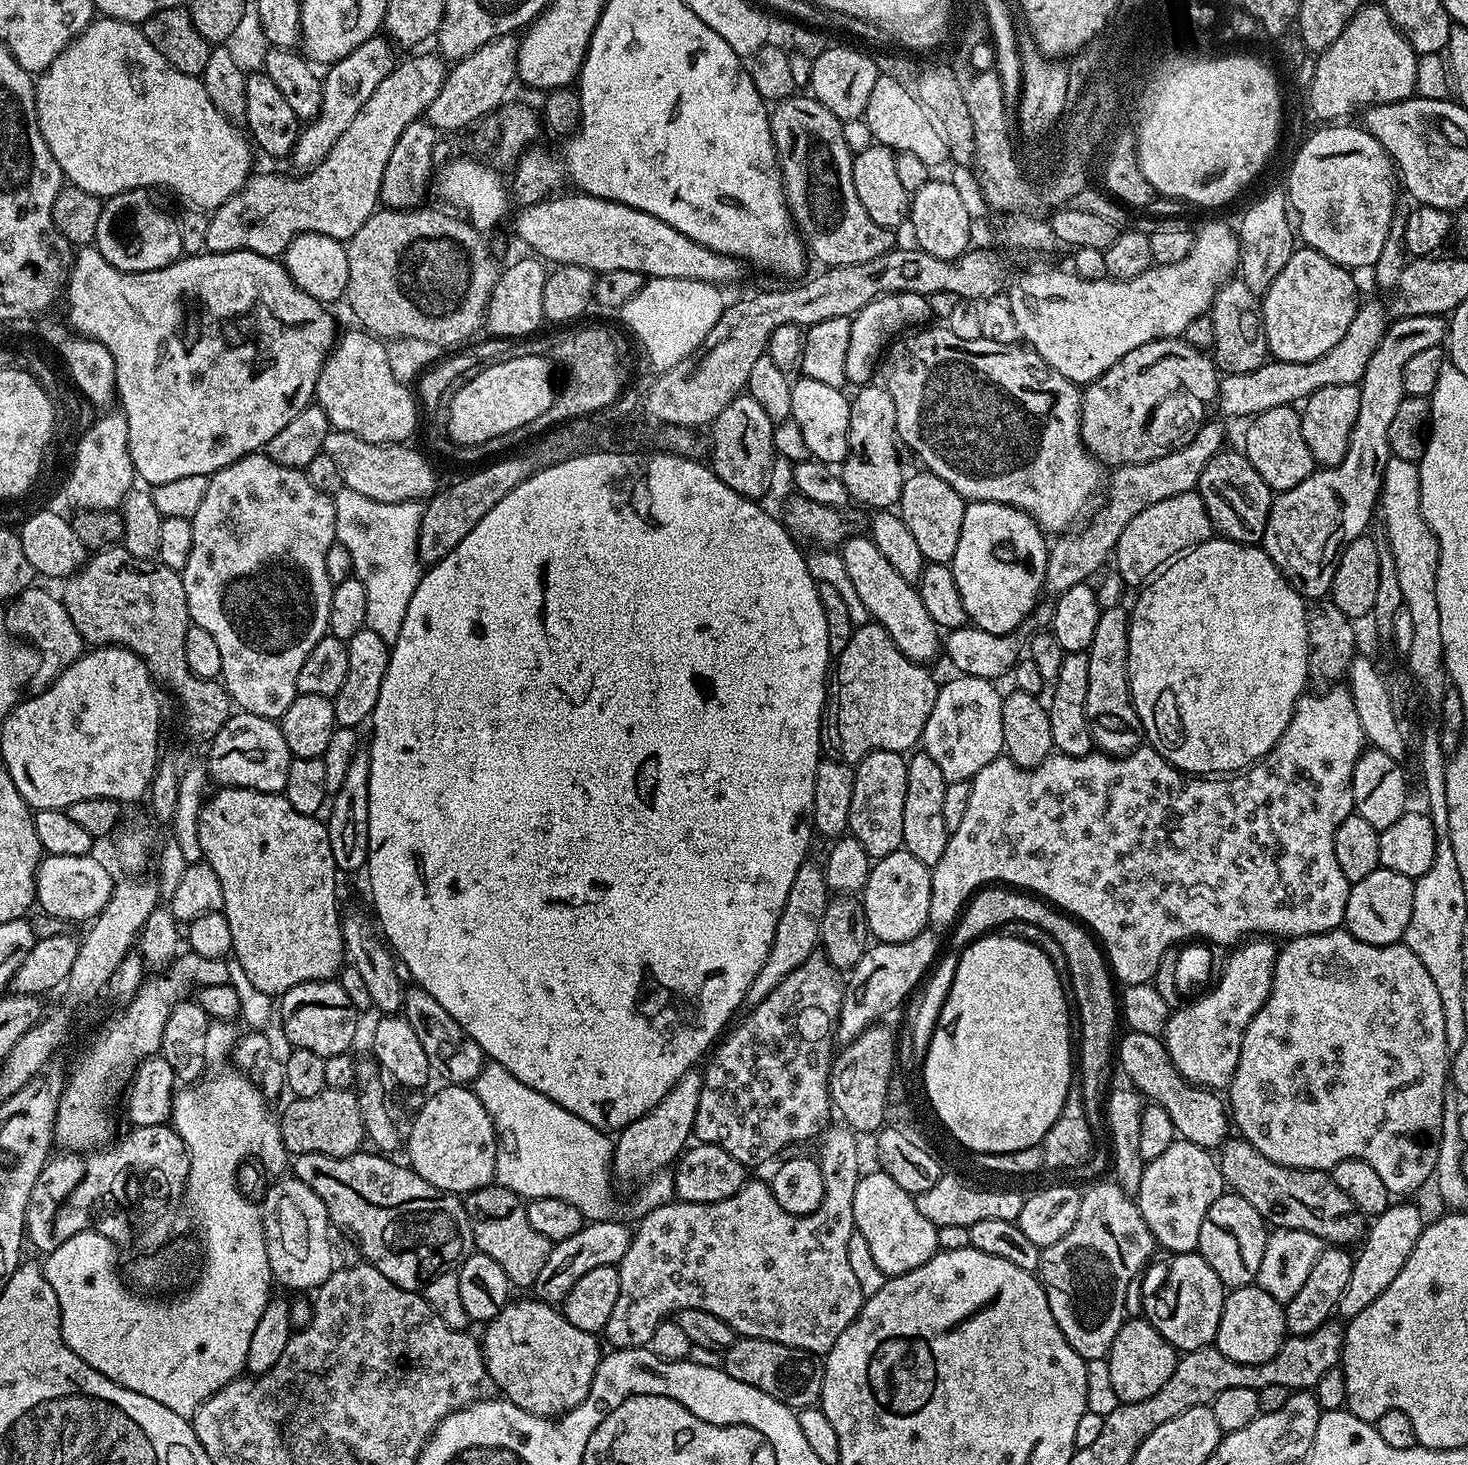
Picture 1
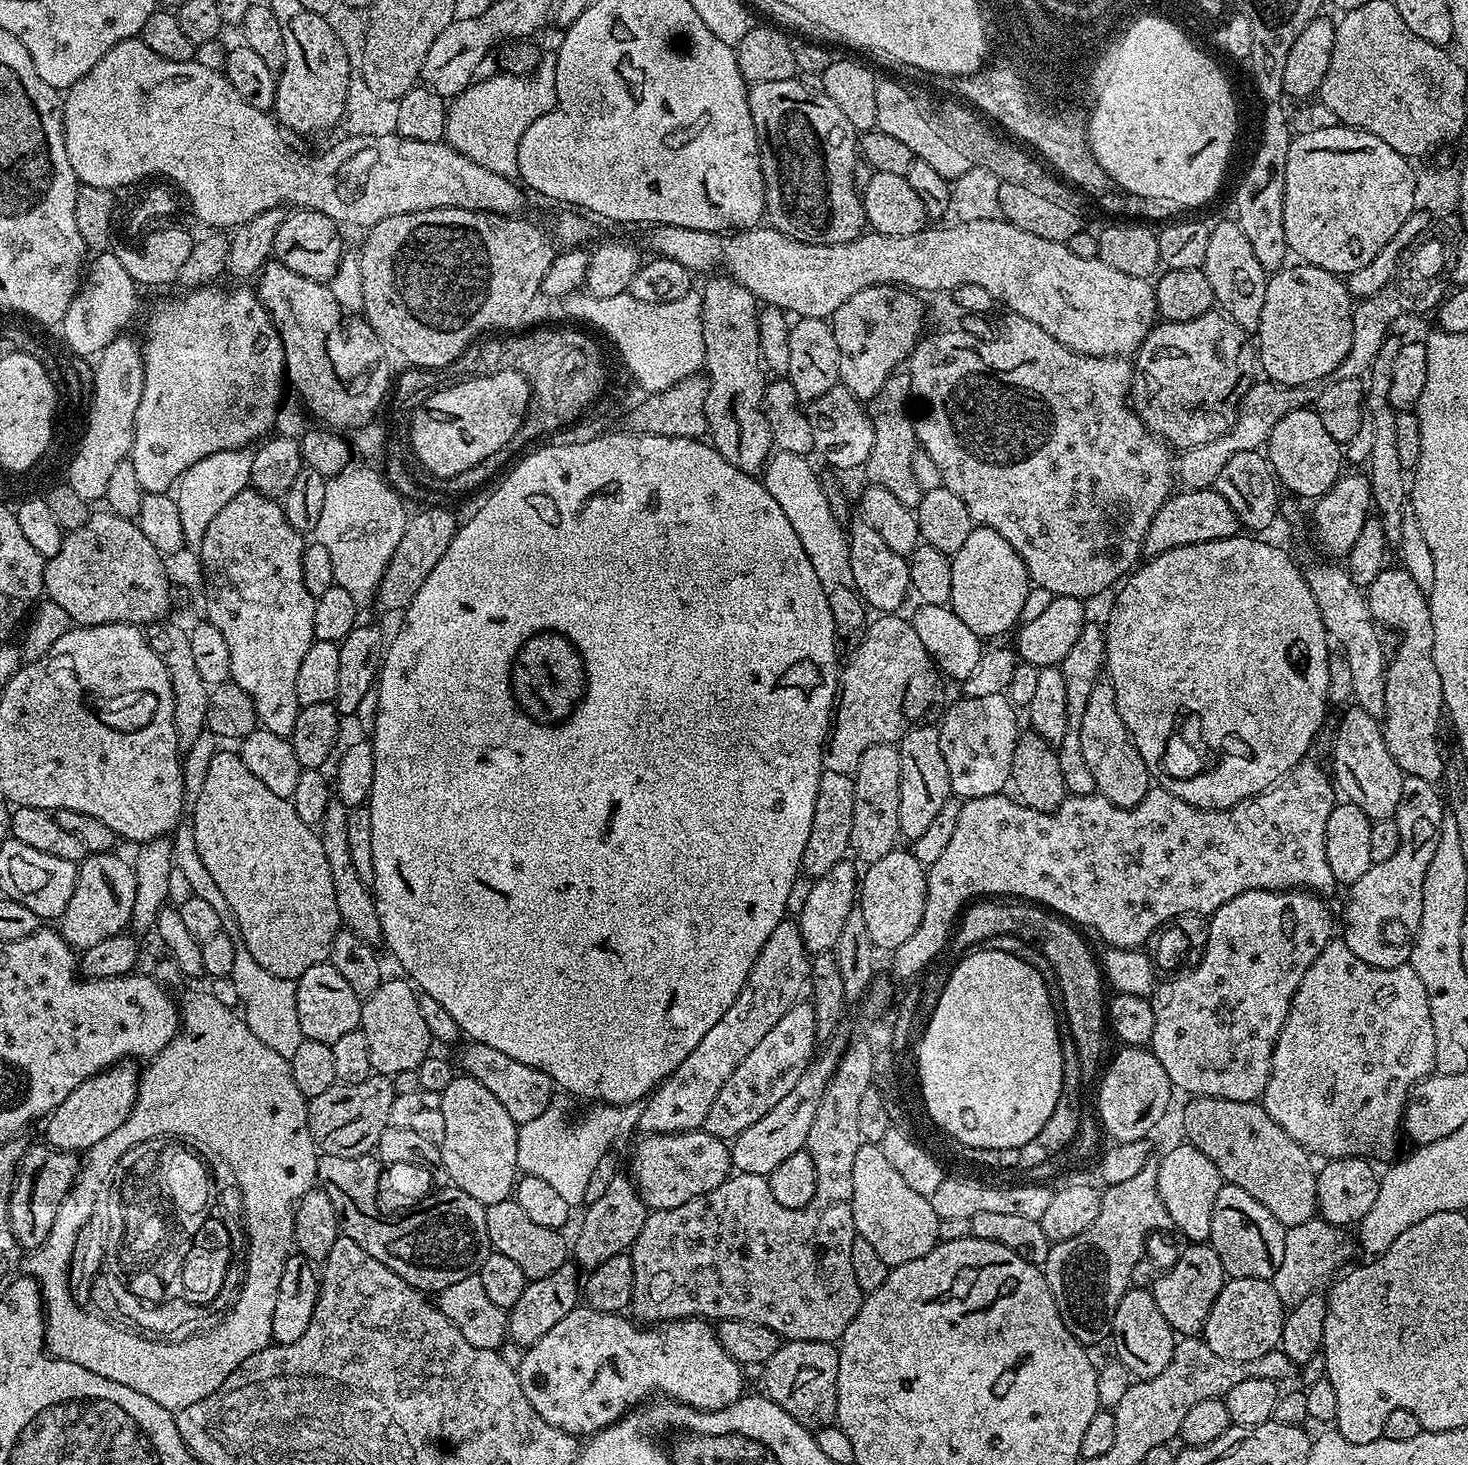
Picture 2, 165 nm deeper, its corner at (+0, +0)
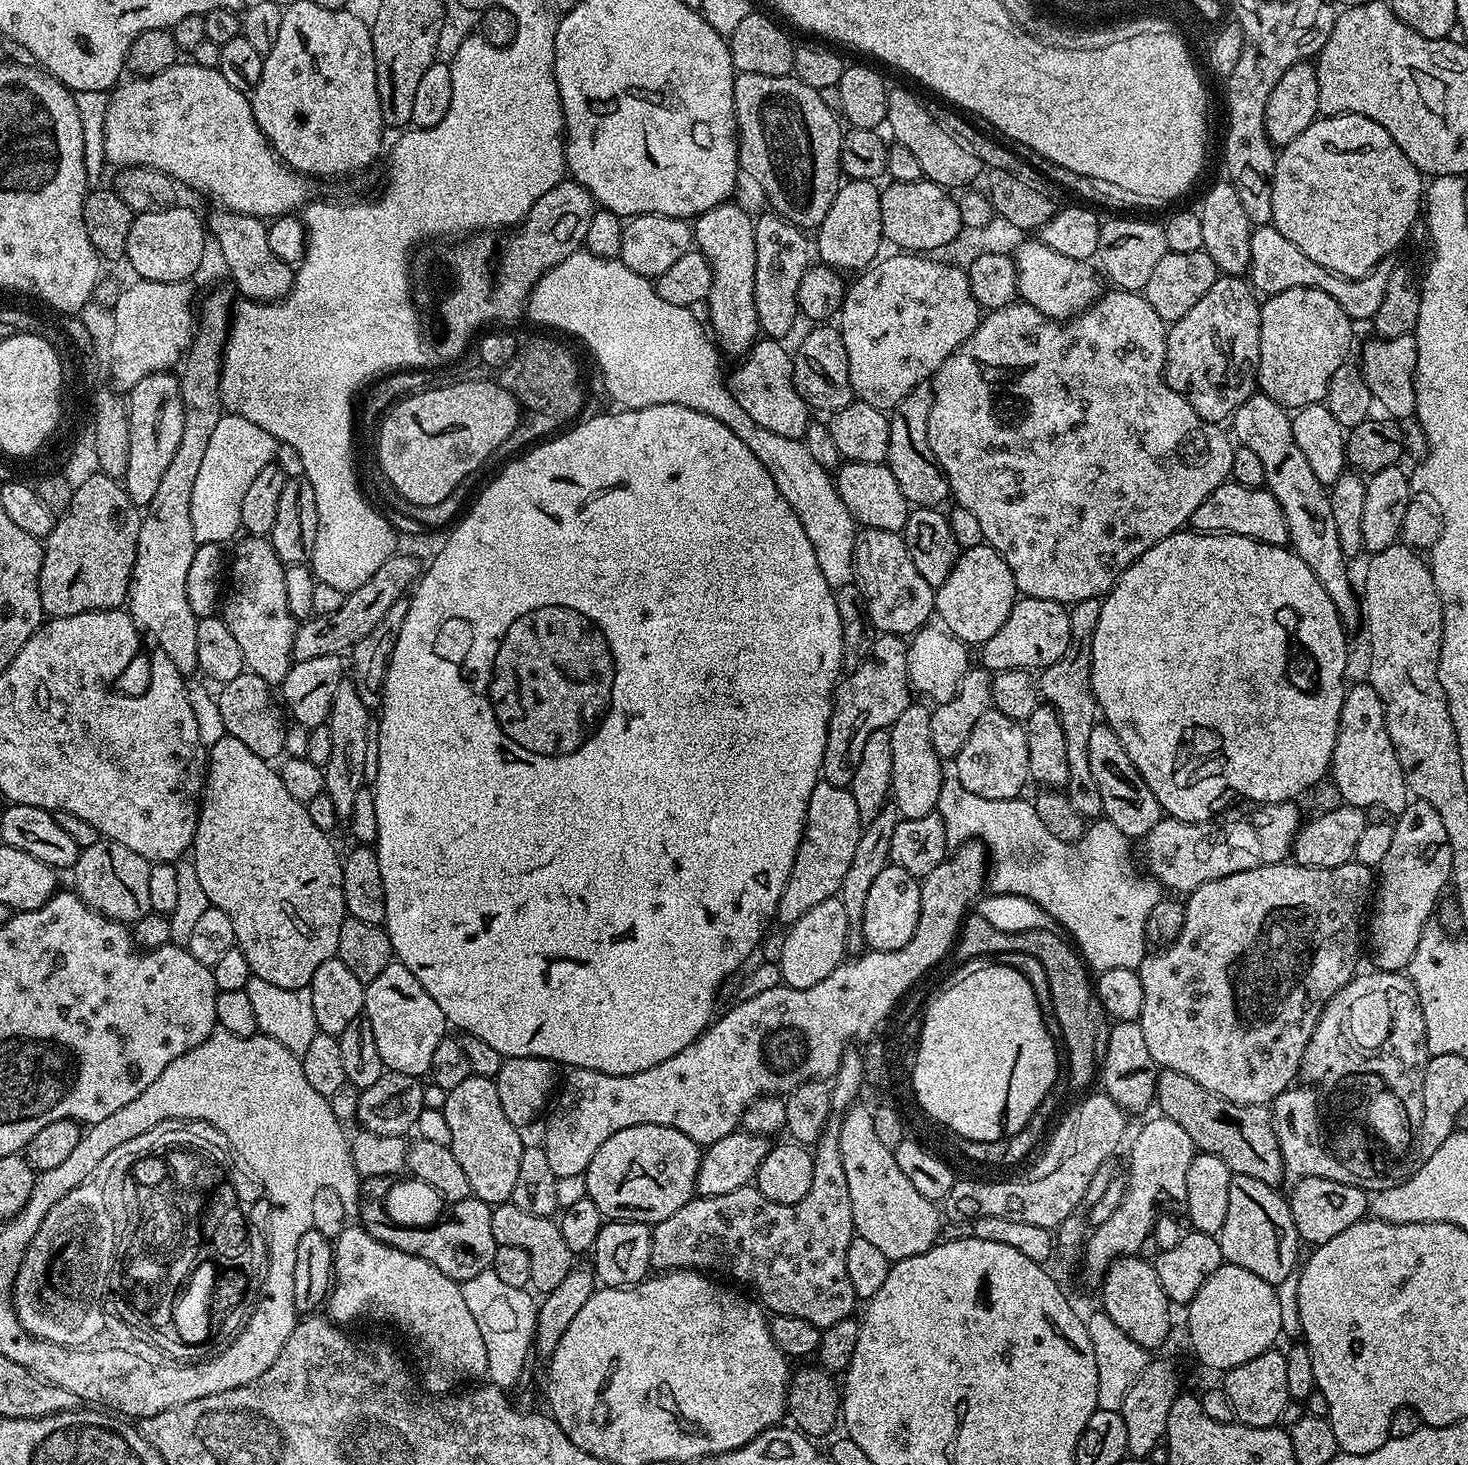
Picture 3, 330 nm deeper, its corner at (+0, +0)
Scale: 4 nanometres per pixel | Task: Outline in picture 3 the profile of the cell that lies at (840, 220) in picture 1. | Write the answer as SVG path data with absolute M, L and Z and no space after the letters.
M737 72L734 82L734 110L740 145L740 172L748 175L754 183L760 184L768 199L767 207L783 220L789 220L805 230L819 228L842 183L840 147L844 141L841 121L837 113L826 106L826 102L822 102L820 89L806 86L806 82L802 82L794 74L771 76Z

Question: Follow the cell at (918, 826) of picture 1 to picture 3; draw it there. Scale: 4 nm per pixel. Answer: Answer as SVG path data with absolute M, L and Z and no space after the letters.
M909 703L890 729L890 754L892 755L891 803L903 819L926 818L926 814L936 811L936 803L946 779L946 773L940 769L942 757L934 750L930 742L930 718L932 708L927 703Z

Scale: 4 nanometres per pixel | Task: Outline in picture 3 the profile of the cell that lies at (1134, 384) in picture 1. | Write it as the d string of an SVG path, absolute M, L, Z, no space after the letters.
M1221 275L1206 290L1205 296L1183 318L1175 320L1168 329L1164 381L1175 392L1182 392L1196 413L1211 424L1227 421L1246 398L1258 388L1260 367L1260 304L1257 293L1247 279Z

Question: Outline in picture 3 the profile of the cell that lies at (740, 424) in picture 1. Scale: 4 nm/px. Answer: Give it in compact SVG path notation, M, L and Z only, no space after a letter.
M732 203L719 204L695 217L694 244L712 267L712 285L706 301L711 335L721 353L729 352L735 358L740 358L752 349L761 335L758 310L754 310L756 225L753 213Z

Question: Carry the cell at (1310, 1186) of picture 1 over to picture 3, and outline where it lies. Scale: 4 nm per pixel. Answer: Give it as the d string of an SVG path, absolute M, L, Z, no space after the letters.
M1167 1070L1161 1071L1156 1078L1155 1103L1160 1104L1159 1111L1166 1118L1178 1122L1186 1134L1190 1134L1190 1142L1200 1152L1220 1156L1222 1162L1232 1173L1246 1178L1258 1178L1258 1182L1266 1182L1273 1186L1279 1185L1280 1179L1285 1179L1284 1163L1278 1146L1278 1138L1274 1134L1271 1111L1263 1104L1235 1104L1226 1098L1216 1096L1206 1086L1198 1086L1194 1078L1186 1078L1186 1074L1178 1074Z

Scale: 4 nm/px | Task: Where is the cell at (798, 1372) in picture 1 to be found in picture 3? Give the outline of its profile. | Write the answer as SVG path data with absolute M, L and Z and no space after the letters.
M849 1318L842 1322L834 1322L829 1328L823 1329L820 1338L818 1361L824 1368L804 1368L791 1377L788 1386L787 1415L792 1416L791 1423L809 1438L824 1436L831 1430L842 1416L842 1392L838 1380L828 1372L843 1373L847 1369L850 1358L854 1358L854 1346L858 1346L860 1320Z

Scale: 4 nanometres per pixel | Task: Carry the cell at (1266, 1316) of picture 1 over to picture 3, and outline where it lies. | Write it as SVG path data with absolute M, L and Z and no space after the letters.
M1227 1262L1221 1264L1206 1282L1202 1282L1202 1290L1194 1294L1194 1298L1186 1306L1188 1312L1188 1340L1192 1343L1192 1352L1208 1368L1217 1374L1223 1374L1234 1366L1242 1366L1242 1362L1250 1362L1250 1358L1258 1358L1258 1354L1269 1351L1276 1339L1281 1339L1281 1311L1278 1306L1275 1287L1267 1284L1258 1274L1250 1274L1250 1270L1242 1270L1242 1266L1234 1266Z

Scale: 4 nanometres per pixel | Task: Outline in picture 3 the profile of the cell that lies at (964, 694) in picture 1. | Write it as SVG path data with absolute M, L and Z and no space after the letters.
M995 710L982 714L982 718L978 718L978 723L974 725L974 730L970 730L970 738L966 738L966 746L962 746L962 750L954 757L954 764L956 764L954 779L962 782L962 786L970 790L970 794L978 794L978 798L994 798L995 800L998 798L1017 799L1023 793L1020 791L1023 790L1024 783L1029 783L1030 780L1023 723L1006 718L1006 714Z

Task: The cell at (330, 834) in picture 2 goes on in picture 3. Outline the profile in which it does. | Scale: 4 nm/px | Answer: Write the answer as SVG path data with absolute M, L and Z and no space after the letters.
M350 678L340 680L334 692L331 710L328 715L330 730L330 759L324 769L324 791L334 805L337 819L347 820L354 810L355 795L365 787L364 767L367 749L367 726L372 719L370 710L358 697L357 688Z

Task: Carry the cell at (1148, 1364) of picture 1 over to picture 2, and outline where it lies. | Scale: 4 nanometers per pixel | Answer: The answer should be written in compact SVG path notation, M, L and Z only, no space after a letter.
M1129 1287L1110 1321L1110 1344L1116 1347L1115 1359L1125 1372L1142 1380L1162 1374L1174 1354L1177 1339L1170 1322L1162 1318L1162 1310L1158 1310L1151 1291L1148 1288Z

